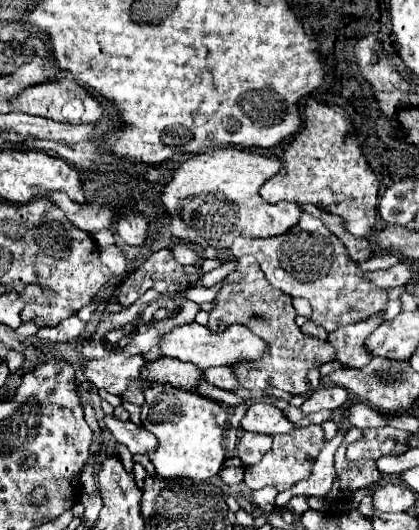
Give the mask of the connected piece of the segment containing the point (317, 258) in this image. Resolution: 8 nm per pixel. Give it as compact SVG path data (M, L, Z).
M302 214L298 224L294 224L286 234L274 238L234 238L230 254L234 254L234 258L252 254L270 286L292 298L300 296L310 300L312 320L328 332L334 332L338 326L366 320L380 312L388 302L386 290L378 290L372 282L362 282L362 270L352 258L346 258L342 242L338 242L338 238L334 238L318 218L310 218L308 214Z

